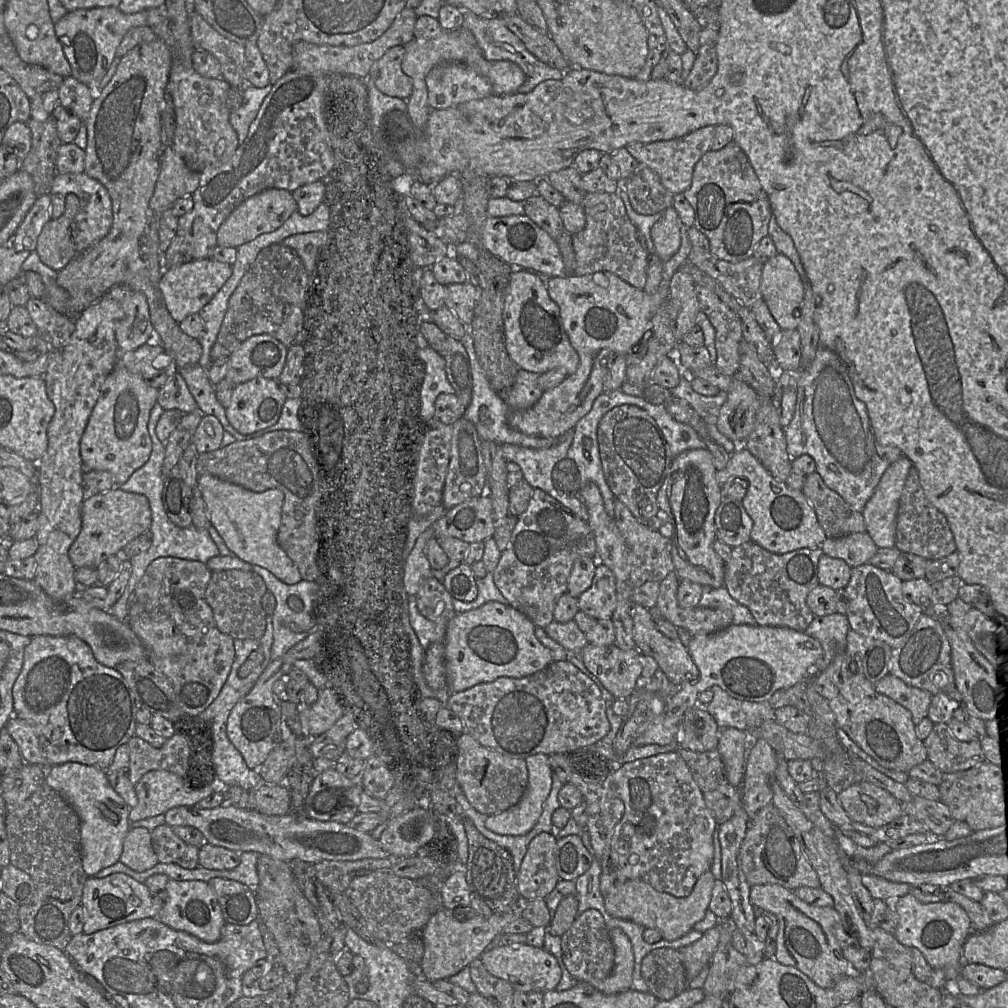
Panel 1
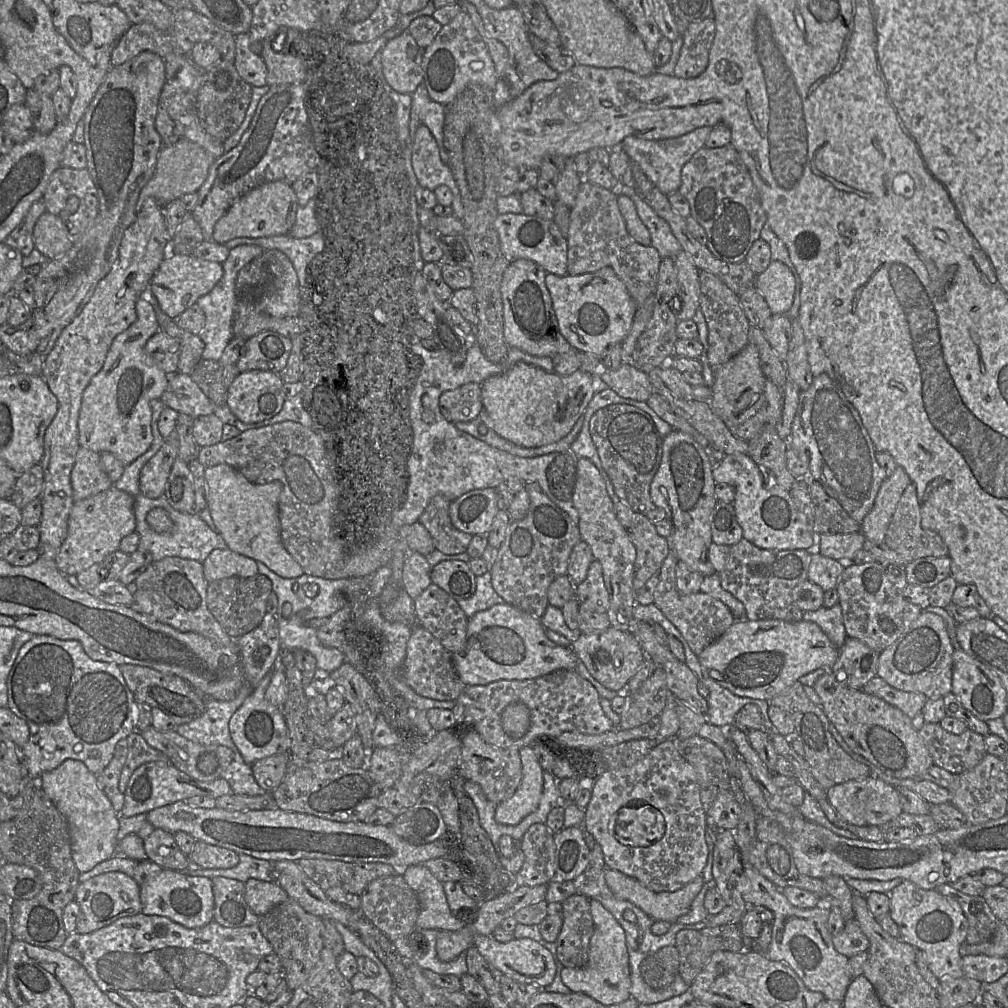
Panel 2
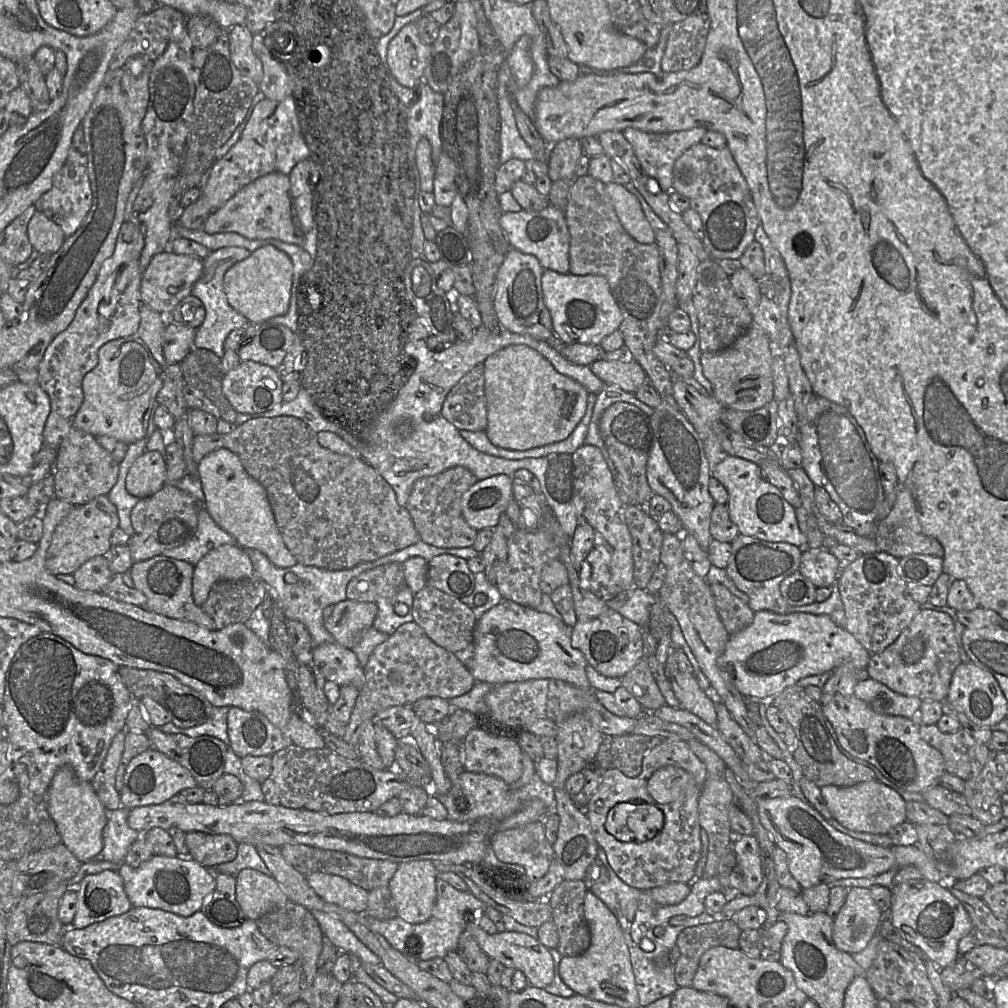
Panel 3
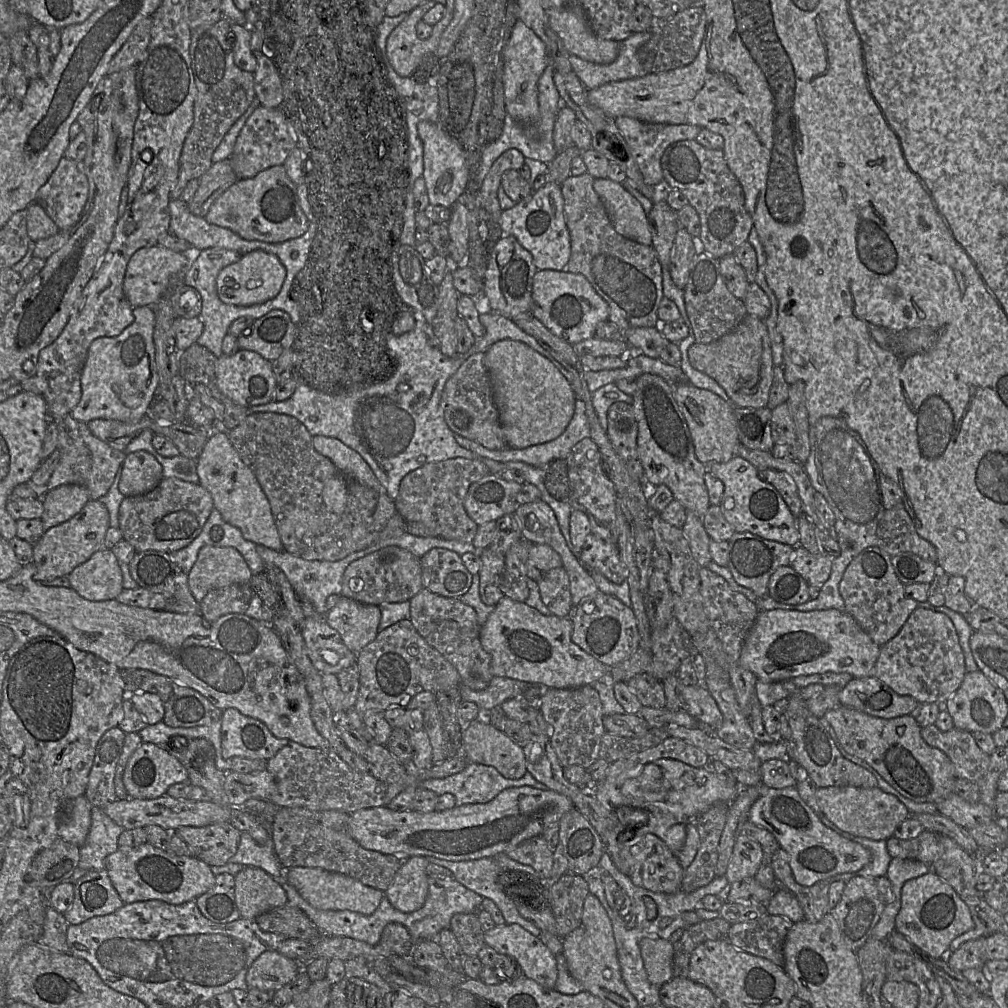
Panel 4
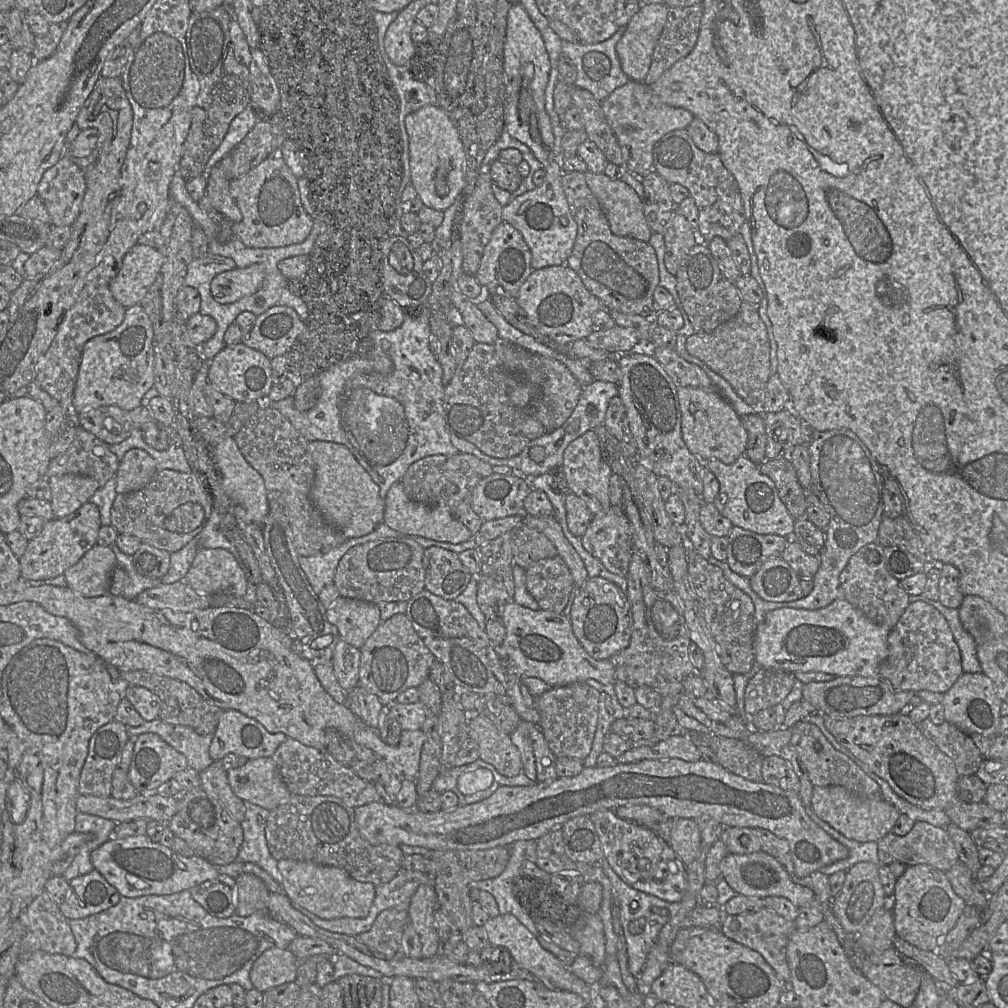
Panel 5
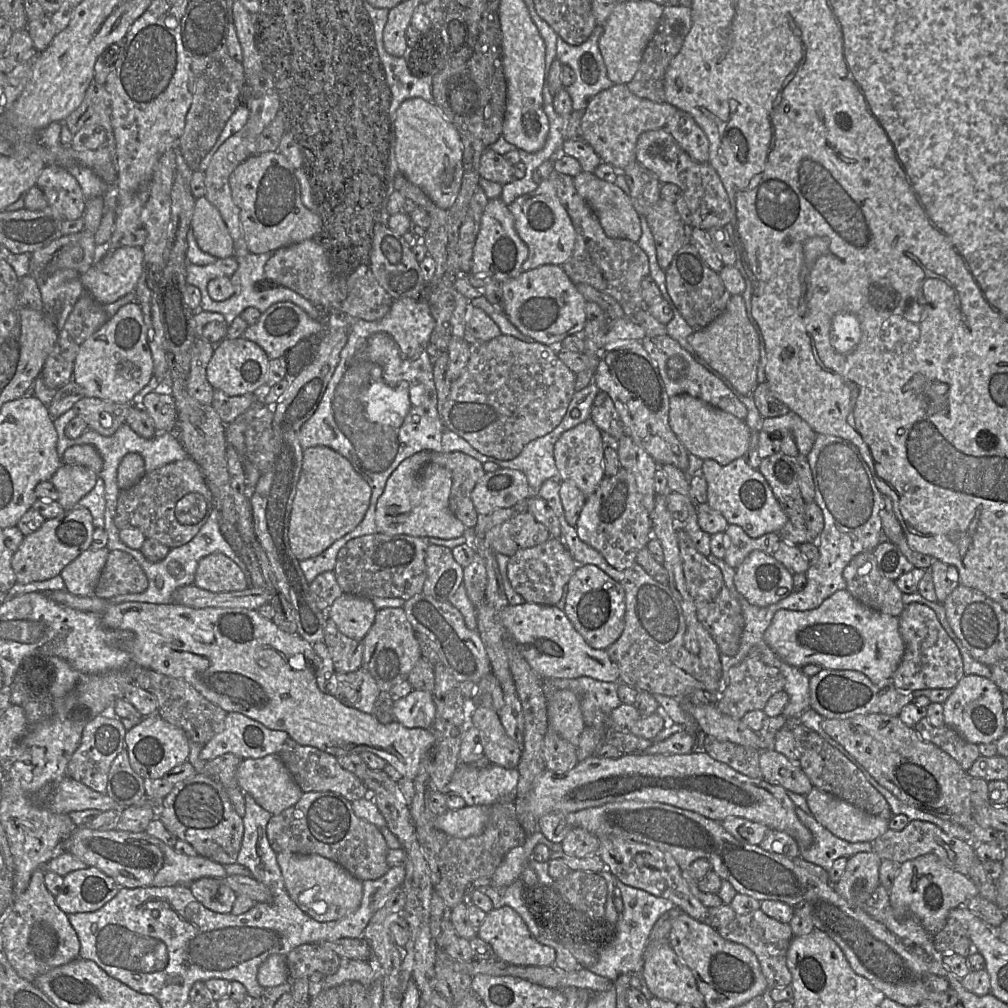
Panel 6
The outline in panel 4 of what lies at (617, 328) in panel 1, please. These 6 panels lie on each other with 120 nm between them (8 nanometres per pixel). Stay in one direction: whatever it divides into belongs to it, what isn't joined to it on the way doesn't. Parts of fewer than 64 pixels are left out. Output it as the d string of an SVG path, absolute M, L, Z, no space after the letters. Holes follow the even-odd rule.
M538 270L533 277L531 313L549 330L575 344L595 336L600 322L609 320L608 303L582 275L569 271ZM502 339L487 349L484 365L490 375L493 401L499 413L502 434L509 447L526 448L549 442L564 432L573 417L576 397L570 383L549 359L524 342Z

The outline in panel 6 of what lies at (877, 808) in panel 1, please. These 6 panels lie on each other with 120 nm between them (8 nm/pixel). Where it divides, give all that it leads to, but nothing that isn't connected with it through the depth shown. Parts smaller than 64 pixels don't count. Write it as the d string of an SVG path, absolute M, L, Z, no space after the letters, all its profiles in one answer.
M817 787L805 798L814 818L843 840L872 842L889 829L889 819L868 814Z

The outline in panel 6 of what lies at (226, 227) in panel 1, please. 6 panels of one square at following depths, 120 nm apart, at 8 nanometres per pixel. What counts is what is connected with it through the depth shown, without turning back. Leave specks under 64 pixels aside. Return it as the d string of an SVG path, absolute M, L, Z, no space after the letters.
M279 151L251 155L231 173L229 184L233 201L240 209L242 233L249 252L275 252L319 235L322 220L315 210L304 206L295 169Z

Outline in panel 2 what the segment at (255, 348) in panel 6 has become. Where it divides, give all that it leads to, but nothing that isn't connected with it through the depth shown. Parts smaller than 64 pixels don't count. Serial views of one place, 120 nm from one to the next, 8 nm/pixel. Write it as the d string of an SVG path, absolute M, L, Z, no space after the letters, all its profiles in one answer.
M241 372L227 389L226 405L238 420L246 424L270 419L281 410L286 398L283 384L278 373Z

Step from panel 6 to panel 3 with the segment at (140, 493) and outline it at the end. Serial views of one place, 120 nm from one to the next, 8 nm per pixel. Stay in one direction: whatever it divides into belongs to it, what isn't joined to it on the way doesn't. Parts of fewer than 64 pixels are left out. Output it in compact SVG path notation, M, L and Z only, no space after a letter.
M166 483L154 495L140 499L130 514L133 534L127 545L133 563L162 555L166 550L179 547L190 540L196 532L198 513L202 508L195 497L170 483Z

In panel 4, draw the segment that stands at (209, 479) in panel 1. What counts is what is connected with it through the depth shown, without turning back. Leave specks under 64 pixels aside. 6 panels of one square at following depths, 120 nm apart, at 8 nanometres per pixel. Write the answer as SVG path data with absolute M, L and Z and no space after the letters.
M212 432L197 458L196 470L200 485L213 499L214 508L223 520L237 527L243 537L277 552L285 551L271 512L270 503L253 471L241 460L228 434Z

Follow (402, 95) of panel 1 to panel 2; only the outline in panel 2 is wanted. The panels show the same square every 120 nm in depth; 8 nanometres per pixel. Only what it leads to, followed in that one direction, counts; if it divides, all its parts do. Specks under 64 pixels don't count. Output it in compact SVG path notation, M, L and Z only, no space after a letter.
M405 31L389 40L382 49L382 69L386 82L395 91L413 94L423 82L423 49Z

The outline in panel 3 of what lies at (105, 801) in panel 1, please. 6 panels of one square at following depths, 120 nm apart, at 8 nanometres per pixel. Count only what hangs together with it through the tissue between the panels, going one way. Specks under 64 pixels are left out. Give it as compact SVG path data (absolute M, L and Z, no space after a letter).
M70 766L59 768L48 789L47 810L66 847L82 863L95 860L103 849L103 830L107 824L107 817L106 809L91 783L78 780Z

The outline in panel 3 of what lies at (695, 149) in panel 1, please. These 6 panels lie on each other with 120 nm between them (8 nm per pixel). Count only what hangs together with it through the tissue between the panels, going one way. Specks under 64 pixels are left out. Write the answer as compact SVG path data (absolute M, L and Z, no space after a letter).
M699 126L670 133L648 133L626 128L621 133L632 146L647 175L656 179L661 189L669 193L673 189L675 161L685 150L699 143L706 131Z

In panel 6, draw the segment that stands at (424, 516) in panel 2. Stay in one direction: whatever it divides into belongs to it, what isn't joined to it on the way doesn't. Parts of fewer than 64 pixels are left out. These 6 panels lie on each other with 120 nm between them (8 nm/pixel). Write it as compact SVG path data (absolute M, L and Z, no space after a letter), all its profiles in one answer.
M459 451L431 452L430 461L451 471L450 510L466 528L474 528L479 514L472 502L471 493L478 481L486 474L483 463Z

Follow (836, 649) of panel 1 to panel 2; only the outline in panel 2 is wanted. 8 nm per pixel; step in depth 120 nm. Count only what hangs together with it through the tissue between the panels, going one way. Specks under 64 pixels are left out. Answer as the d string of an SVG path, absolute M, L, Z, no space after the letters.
M839 603L829 608L822 606L817 610L804 611L803 620L817 624L840 651L848 636L845 631L842 609Z

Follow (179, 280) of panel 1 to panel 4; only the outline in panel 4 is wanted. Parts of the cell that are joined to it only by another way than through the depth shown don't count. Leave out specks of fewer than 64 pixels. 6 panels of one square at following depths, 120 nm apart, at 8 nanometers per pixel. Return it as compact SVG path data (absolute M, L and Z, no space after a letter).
M152 245L140 248L130 258L123 290L132 307L153 306L168 288L173 276L185 274L191 258L187 253L173 251L164 246Z

